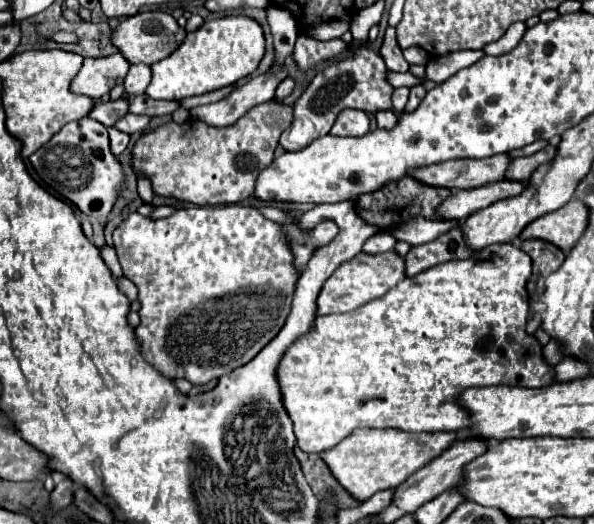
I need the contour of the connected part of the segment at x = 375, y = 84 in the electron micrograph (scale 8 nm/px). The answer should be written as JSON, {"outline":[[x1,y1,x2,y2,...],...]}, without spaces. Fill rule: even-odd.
{"outline":[[365,45,355,47,353,57,327,67,309,83,305,93,293,105,295,117,309,117,317,129,317,135,323,137,329,133,337,113,343,111,345,107,361,109,367,113,375,113,379,109,391,109,393,107,391,105,393,87,385,81,385,73,387,73,387,67,381,55,377,55]]}

